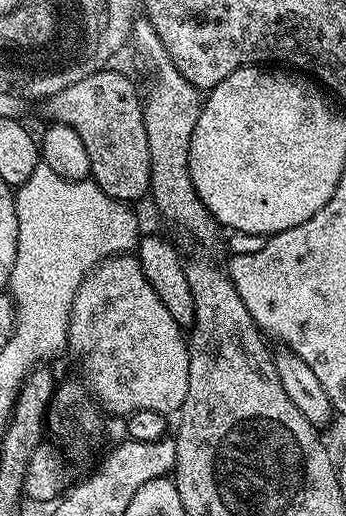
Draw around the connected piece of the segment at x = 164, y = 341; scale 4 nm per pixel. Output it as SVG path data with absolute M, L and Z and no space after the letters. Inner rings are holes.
M133 254L104 259L87 274L72 301L66 342L68 351L78 355L82 362L81 378L103 412L110 414L111 411L119 417L144 409L152 409L164 416L169 416L170 411L181 412L188 393L188 339L183 328L172 321L168 309L164 309L164 301L156 297L156 289L148 285L148 277L144 277L144 269L140 269Z

